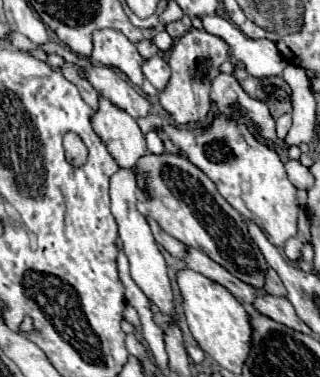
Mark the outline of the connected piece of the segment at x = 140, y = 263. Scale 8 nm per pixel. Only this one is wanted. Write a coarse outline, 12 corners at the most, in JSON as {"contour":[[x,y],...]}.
{"contour":[[134,170],[110,176],[130,276],[172,314],[170,280],[150,224],[136,210]]}

